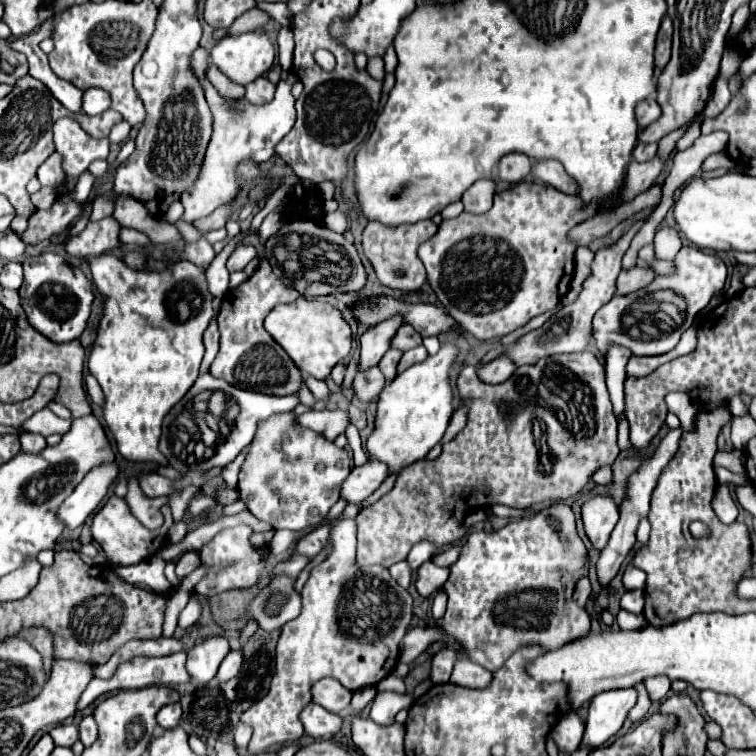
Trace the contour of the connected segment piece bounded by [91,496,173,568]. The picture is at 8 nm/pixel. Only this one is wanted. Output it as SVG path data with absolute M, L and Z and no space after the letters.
M111 496L107 500L107 504L93 516L93 526L91 526L91 534L95 538L95 542L103 548L105 558L111 566L133 566L143 562L145 558L153 556L157 550L163 548L163 544L167 542L167 530L173 524L173 516L171 516L171 508L165 504L161 508L163 516L165 516L165 524L159 530L147 530L129 510L127 502L123 498Z

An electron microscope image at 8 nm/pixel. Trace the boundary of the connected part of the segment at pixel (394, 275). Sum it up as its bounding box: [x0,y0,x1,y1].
[363,220,437,292]

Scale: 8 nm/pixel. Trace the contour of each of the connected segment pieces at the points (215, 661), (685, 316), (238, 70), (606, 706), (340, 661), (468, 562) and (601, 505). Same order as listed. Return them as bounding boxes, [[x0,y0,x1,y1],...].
[[187,636,229,684],[593,246,727,356],[211,30,275,84],[583,688,637,748],[241,522,413,752],[437,504,591,672],[581,496,619,552]]

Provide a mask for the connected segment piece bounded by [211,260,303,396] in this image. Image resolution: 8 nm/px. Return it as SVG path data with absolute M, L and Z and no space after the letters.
M267 260L259 264L255 274L243 282L241 286L229 290L223 296L221 312L217 316L219 324L219 354L211 364L211 374L229 382L231 386L239 386L243 390L253 390L261 394L295 394L303 384L299 368L291 362L285 350L265 332L263 320L265 316L281 302L295 302L301 294L295 288L285 286L273 272Z

